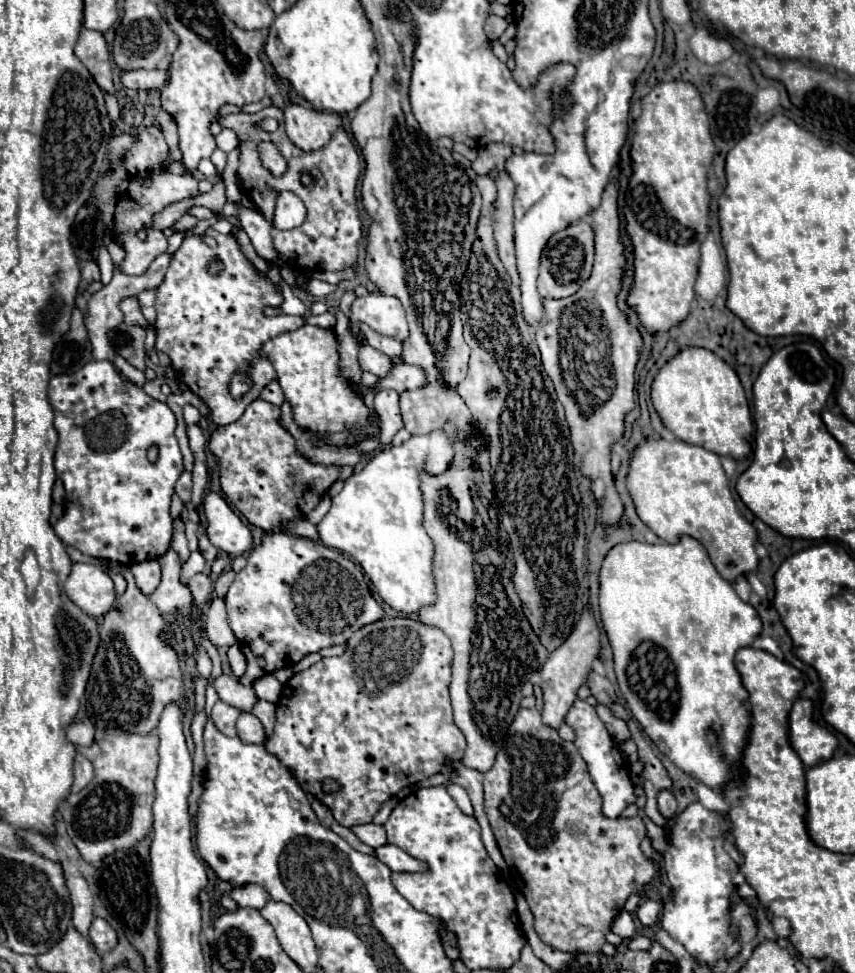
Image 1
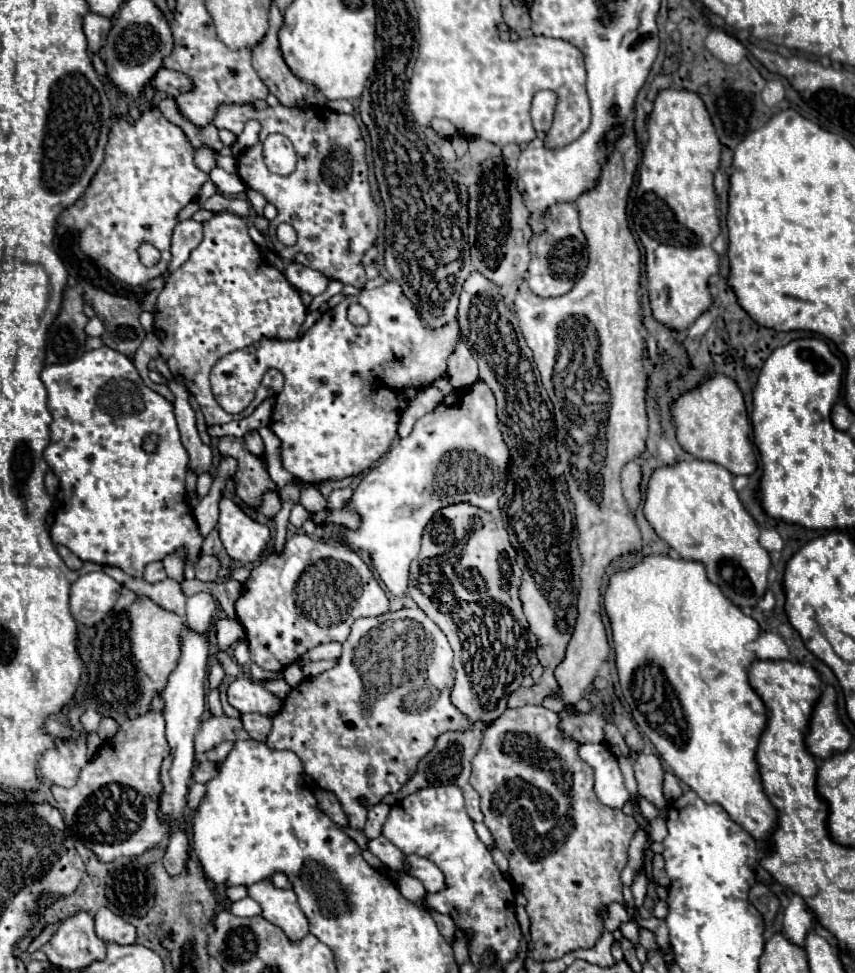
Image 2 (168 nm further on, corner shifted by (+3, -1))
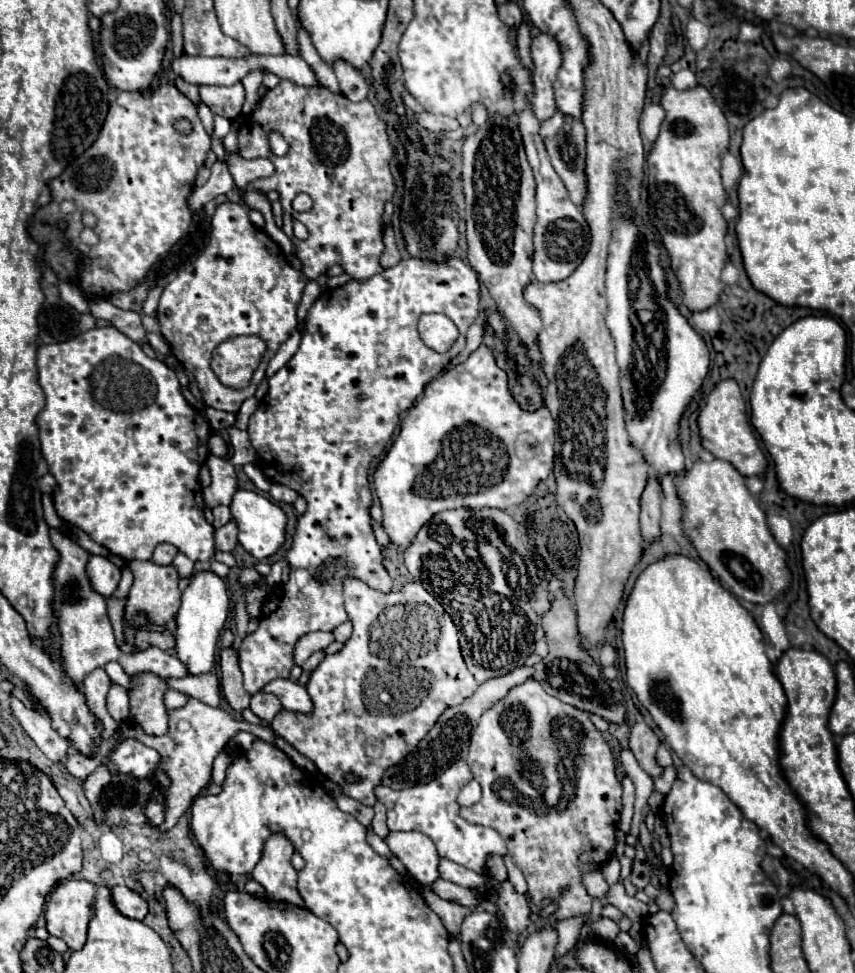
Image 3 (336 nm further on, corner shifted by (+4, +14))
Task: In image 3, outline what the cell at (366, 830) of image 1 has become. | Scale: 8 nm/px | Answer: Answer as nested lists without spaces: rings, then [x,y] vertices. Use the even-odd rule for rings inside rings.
[[[391,832],[385,842],[419,884],[429,886],[439,878],[441,856],[429,836],[421,832]]]

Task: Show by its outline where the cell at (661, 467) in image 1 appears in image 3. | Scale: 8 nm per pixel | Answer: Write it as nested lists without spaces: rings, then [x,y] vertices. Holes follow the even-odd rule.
[[[697,460],[693,468],[675,476],[683,502],[683,528],[689,534],[699,558],[719,576],[721,584],[737,598],[753,604],[773,602],[791,586],[787,552],[773,538],[765,512],[749,494],[745,478],[725,460]]]

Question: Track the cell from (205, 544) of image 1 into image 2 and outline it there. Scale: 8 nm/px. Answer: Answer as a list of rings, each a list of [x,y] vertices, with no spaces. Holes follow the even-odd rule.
[[[212,529],[210,535],[204,539],[204,545],[202,545],[202,553],[204,555],[218,555],[222,551],[222,543],[220,543],[220,537],[218,537],[218,531]]]

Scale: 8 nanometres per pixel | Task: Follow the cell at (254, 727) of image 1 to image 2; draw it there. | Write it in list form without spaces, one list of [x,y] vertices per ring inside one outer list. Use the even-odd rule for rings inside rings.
[[[250,713],[250,715],[242,715],[242,725],[248,731],[250,739],[254,741],[264,741],[272,729],[272,719],[266,715],[258,715],[258,713]]]

